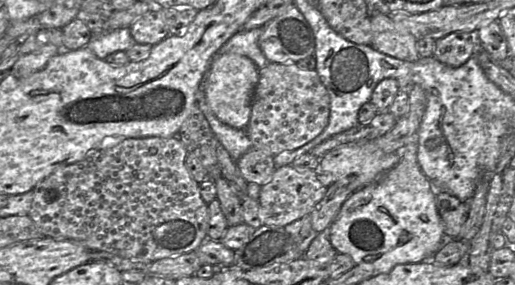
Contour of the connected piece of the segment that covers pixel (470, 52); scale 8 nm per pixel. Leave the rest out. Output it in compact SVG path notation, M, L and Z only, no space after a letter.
M452 32L435 41L433 56L439 62L453 68L465 64L474 56L476 32Z

